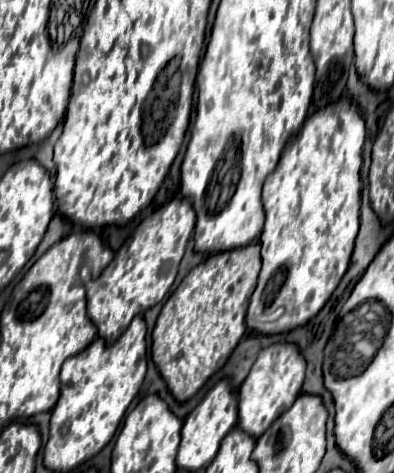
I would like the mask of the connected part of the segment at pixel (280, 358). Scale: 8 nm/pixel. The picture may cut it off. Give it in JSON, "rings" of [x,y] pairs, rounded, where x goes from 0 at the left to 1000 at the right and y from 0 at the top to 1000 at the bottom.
{"rings":[[[695,725],[665,738],[604,827],[604,903],[629,920],[665,920],[695,886],[706,886],[761,835],[777,763],[751,725]]]}

